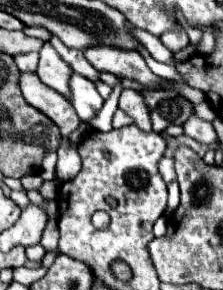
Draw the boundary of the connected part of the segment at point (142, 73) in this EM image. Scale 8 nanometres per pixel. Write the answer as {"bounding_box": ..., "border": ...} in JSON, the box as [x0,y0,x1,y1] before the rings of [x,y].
{"bounding_box":[84,47,162,87],"border":[[[88,47],[84,51],[84,57],[98,71],[108,71],[124,79],[136,79],[146,87],[154,87],[162,81],[148,69],[138,51],[124,51],[118,47]]]}

